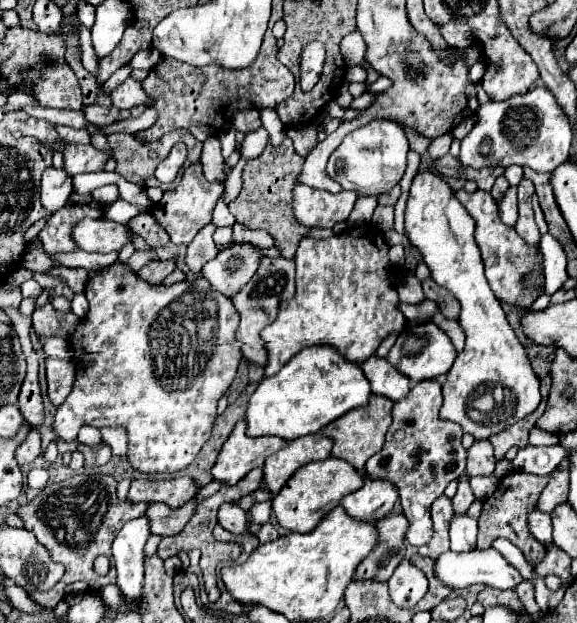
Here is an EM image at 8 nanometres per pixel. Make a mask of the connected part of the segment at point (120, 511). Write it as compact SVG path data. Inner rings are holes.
M79 473L61 483L47 485L29 505L21 507L17 515L23 519L25 529L33 531L49 553L53 553L53 559L65 565L65 575L47 593L31 593L29 597L45 607L55 607L71 593L97 593L103 585L116 583L117 573L111 555L113 537L125 521L135 519L145 511L147 503L131 503L117 497L117 481L113 475ZM99 555L110 557L111 569L105 575L99 575L93 567L93 561Z

